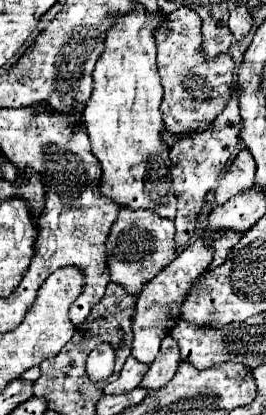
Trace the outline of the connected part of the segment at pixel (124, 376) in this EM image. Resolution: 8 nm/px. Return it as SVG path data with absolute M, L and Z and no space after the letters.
M129 356L121 374L119 374L119 378L115 382L109 382L103 390L103 394L123 394L123 392L129 392L129 390L137 388L147 370L149 370L147 364L141 364L133 356Z

